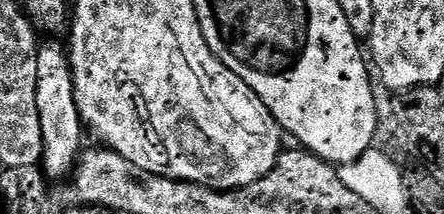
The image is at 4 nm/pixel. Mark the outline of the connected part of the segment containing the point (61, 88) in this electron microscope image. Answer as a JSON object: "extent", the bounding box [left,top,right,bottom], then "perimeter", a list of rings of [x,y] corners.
{"extent":[38,40,82,179],"perimeter":[[[48,40],[38,52],[38,112],[42,120],[42,140],[44,157],[42,169],[49,179],[67,179],[76,169],[76,160],[82,153],[80,130],[82,123],[78,104],[74,100],[74,80],[72,65],[68,62],[66,46],[63,41]]]}

